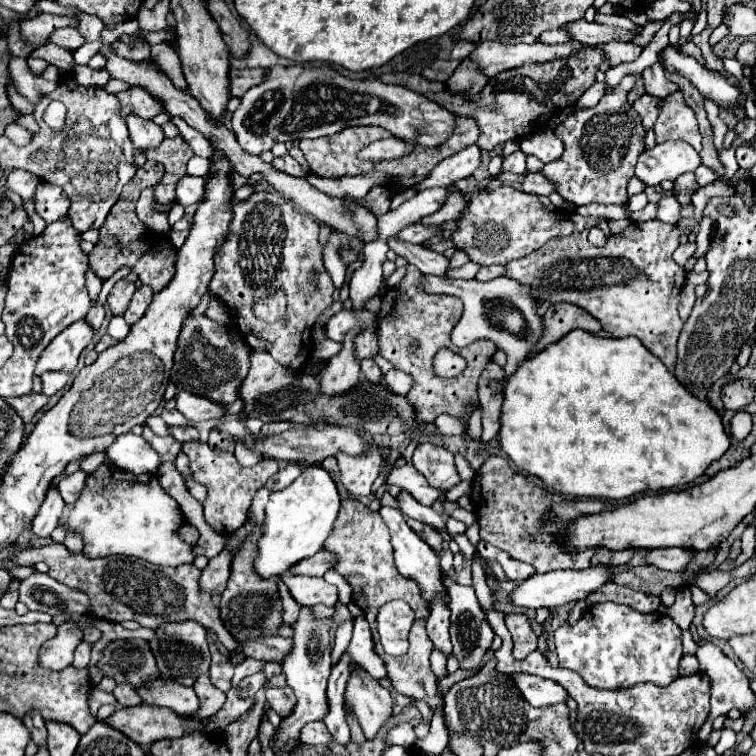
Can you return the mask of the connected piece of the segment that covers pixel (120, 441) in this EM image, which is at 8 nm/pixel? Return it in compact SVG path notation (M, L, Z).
M133 433L119 435L115 443L105 451L105 455L111 463L119 465L119 469L135 475L155 475L159 469L159 455L143 437Z

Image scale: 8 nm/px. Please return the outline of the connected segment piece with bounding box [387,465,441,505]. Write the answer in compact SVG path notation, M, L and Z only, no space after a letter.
M413 465L395 467L389 473L387 483L389 485L397 485L397 487L409 491L423 505L433 505L437 501L437 497L441 495L439 489L431 489L431 485L427 485L427 479Z

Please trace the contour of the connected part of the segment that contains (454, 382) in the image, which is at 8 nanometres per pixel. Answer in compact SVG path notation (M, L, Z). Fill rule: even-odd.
M409 267L403 281L391 287L381 297L381 311L377 315L377 333L379 333L379 355L385 357L395 369L405 371L413 377L413 387L407 393L409 405L415 409L415 419L421 423L431 423L439 413L453 415L467 423L473 409L479 405L477 397L477 379L485 365L491 361L497 351L493 341L477 341L463 349L453 349L467 361L467 369L453 379L441 379L433 373L433 357L441 347L451 349L449 333L457 319L461 317L463 303L453 295L435 295L419 287L423 273L417 267ZM411 345L417 345L415 351L409 351Z

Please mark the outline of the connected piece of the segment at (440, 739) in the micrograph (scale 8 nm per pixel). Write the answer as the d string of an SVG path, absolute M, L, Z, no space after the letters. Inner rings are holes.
M439 707L437 711L433 711L433 719L431 719L431 731L425 739L417 741L417 745L425 751L425 753L435 753L439 755L449 743L449 735L445 731L444 710Z

